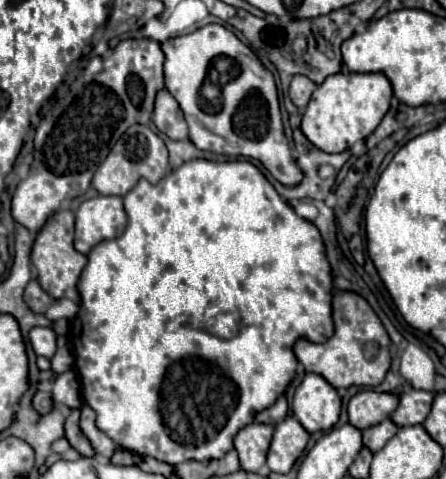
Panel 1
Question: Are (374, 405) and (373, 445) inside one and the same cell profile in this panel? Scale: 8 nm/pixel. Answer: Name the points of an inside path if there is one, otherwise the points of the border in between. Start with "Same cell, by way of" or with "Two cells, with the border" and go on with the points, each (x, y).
Two cells, with the border (362, 432), (390, 418)

